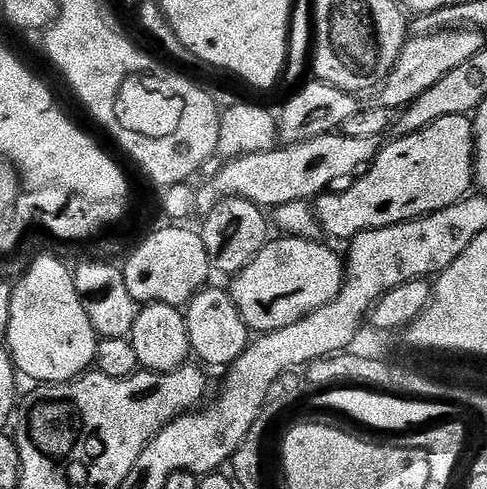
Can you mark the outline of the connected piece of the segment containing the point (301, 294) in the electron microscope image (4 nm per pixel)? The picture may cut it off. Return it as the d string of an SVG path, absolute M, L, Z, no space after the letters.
M280 236L281 238L268 241L266 246L261 248L261 252L257 252L257 256L250 262L247 267L244 268L241 273L234 275L230 279L231 286L229 285L229 293L233 301L237 304L237 312L241 312L241 316L245 320L248 331L258 332L259 334L268 334L274 330L280 330L281 328L289 328L289 324L297 324L297 320L301 320L305 316L309 316L313 312L317 312L317 308L321 308L325 304L329 304L337 295L341 292L343 287L343 279L345 277L345 262L335 250L330 250L329 247L323 243L323 240L316 240L313 238L300 238L290 236Z

